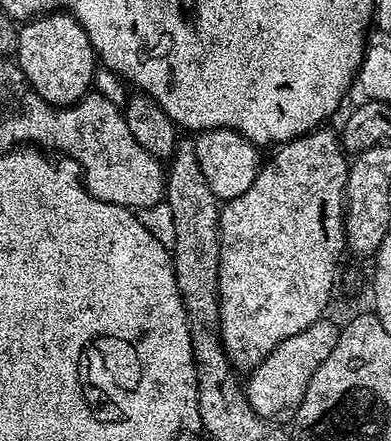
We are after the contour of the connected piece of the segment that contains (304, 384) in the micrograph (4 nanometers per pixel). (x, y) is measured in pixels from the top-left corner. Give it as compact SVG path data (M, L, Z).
M320 319L312 323L312 327L304 327L300 335L284 339L255 369L249 370L247 377L250 378L245 378L244 392L256 415L275 423L293 422L304 399L304 391L308 391L312 375L316 375L316 367L320 367L320 363L332 355L332 347L336 347L339 326L326 320Z

